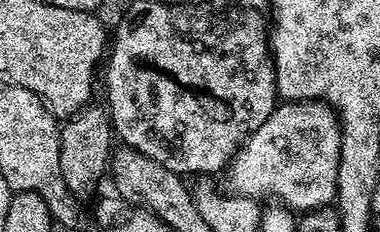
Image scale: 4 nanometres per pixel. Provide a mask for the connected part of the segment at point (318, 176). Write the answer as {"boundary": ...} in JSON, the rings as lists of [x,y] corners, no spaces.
{"boundary":[[[284,102],[232,157],[226,170],[229,187],[253,200],[259,199],[259,194],[269,194],[293,212],[319,210],[335,199],[341,152],[340,120],[327,102]]]}

